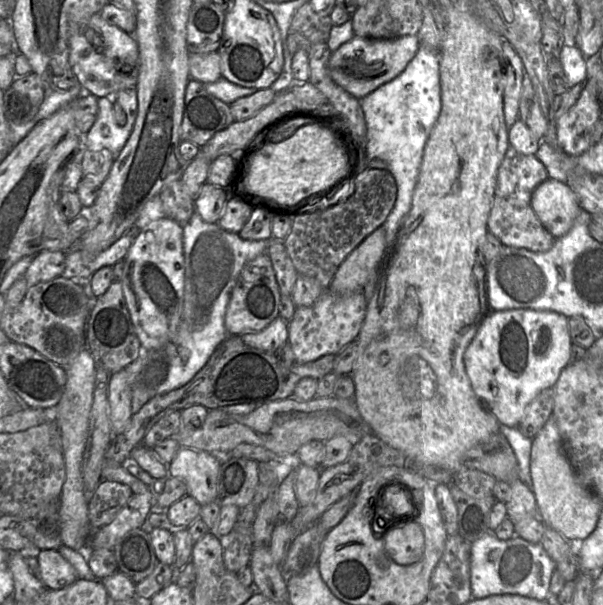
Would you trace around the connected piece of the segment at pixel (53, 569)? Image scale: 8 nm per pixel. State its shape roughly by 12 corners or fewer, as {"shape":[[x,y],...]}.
{"shape":[[41,549],[39,579],[47,589],[63,589],[78,577],[55,549]]}

